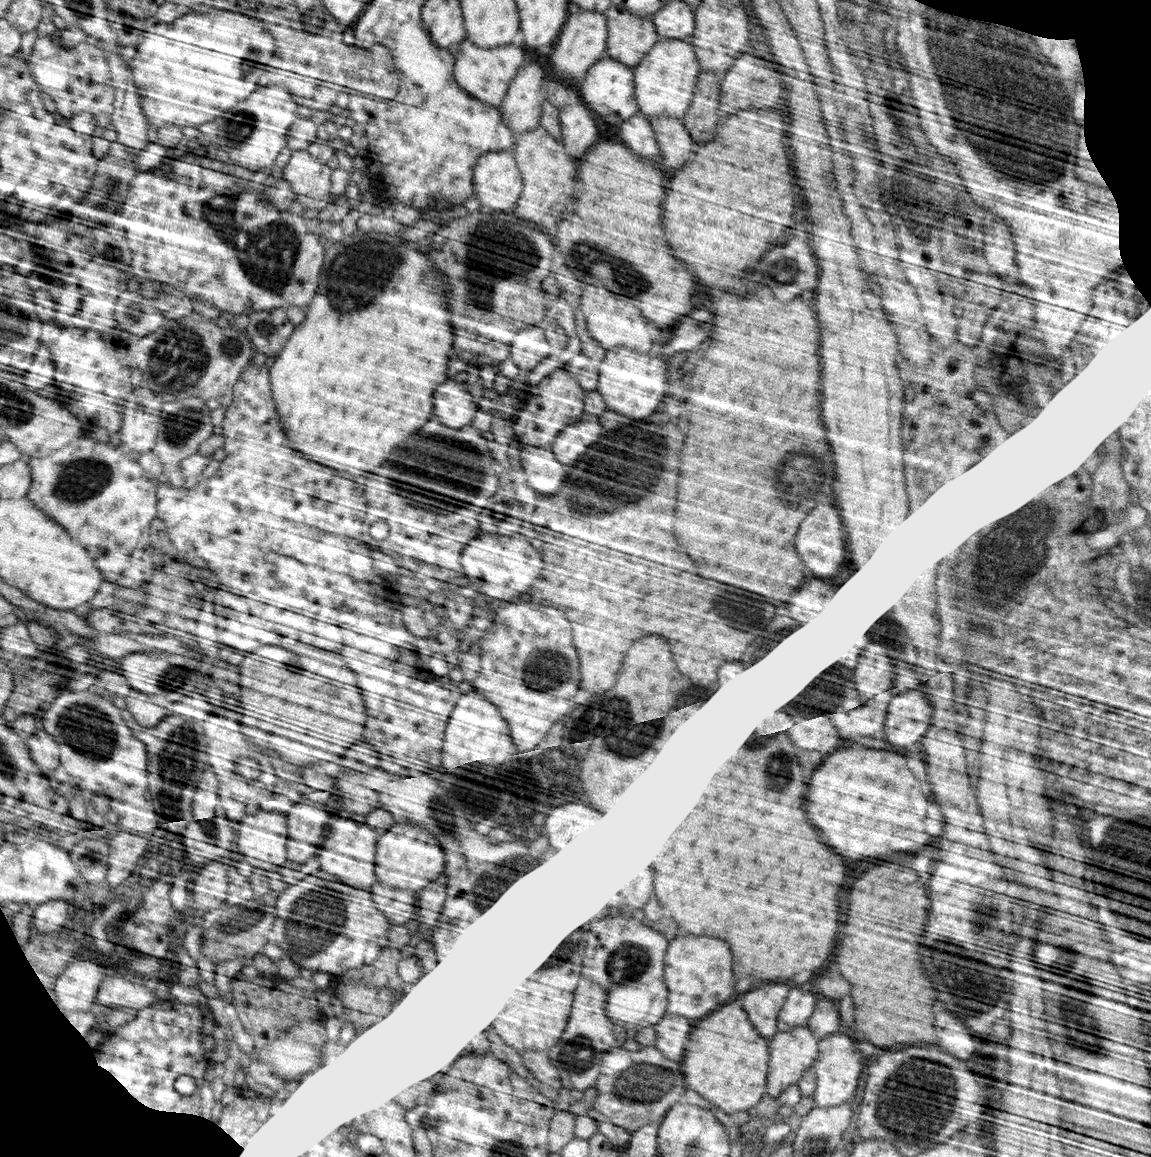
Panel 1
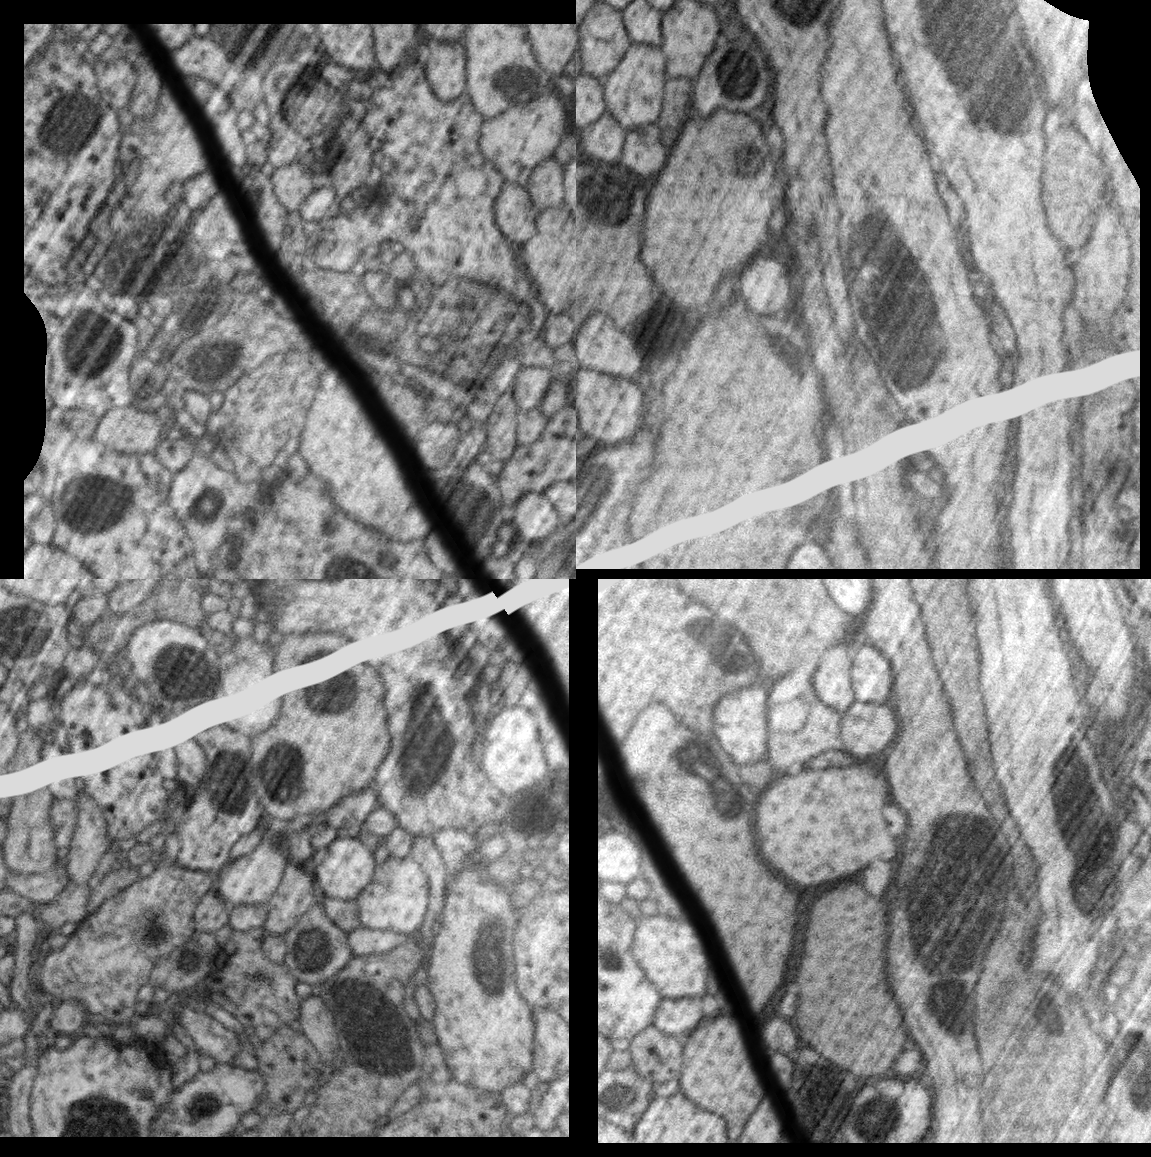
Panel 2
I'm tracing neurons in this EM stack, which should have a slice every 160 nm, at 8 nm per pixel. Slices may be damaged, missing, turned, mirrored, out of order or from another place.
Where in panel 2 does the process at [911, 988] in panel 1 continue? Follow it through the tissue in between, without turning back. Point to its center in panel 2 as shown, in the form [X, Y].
[844, 1009]

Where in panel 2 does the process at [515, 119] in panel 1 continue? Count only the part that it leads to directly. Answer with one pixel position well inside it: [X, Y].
[546, 184]

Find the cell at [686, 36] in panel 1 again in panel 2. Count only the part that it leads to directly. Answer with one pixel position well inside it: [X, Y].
[643, 23]

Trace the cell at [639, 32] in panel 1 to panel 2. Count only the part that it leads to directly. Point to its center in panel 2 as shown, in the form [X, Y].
[602, 37]

